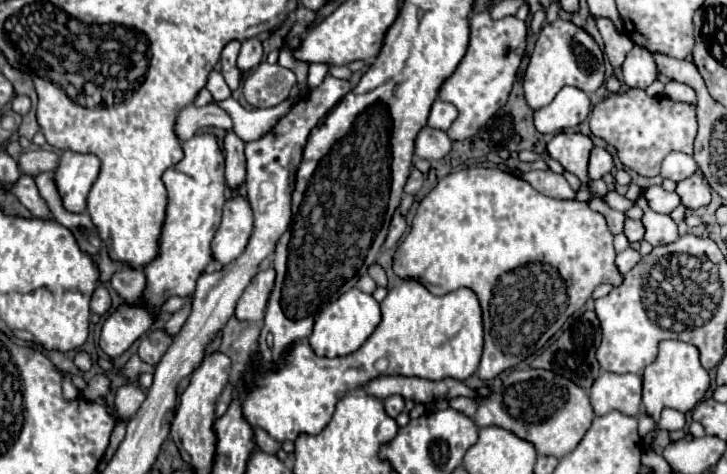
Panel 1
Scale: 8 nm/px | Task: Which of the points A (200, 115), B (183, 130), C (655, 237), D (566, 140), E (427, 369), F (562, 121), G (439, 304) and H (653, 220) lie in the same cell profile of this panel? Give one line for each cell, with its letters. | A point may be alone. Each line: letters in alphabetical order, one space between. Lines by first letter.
A B
C H
D
E G
F

